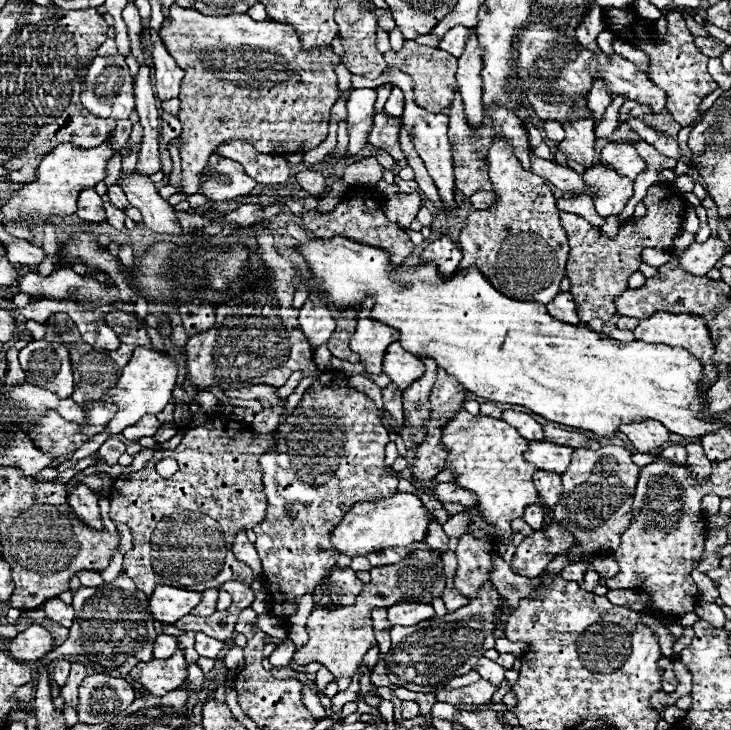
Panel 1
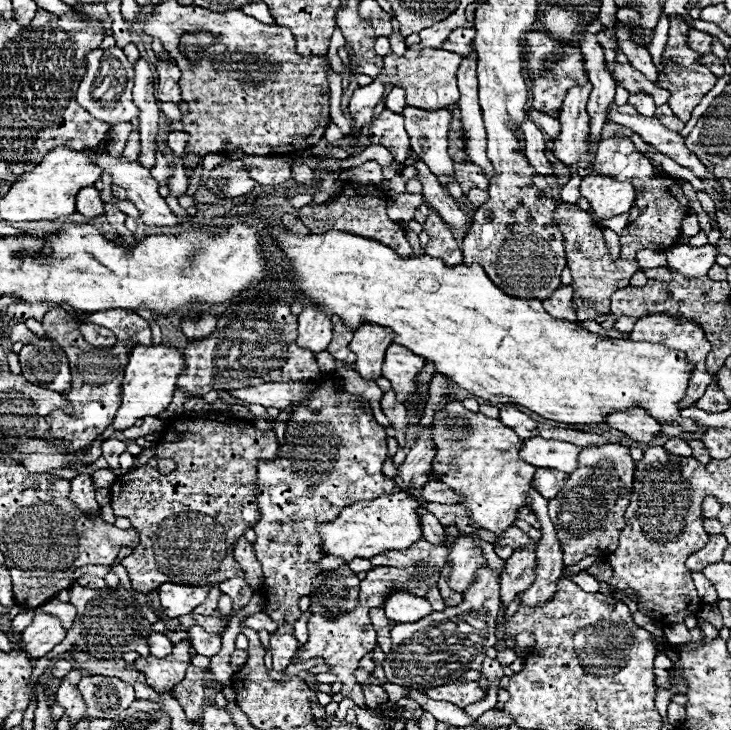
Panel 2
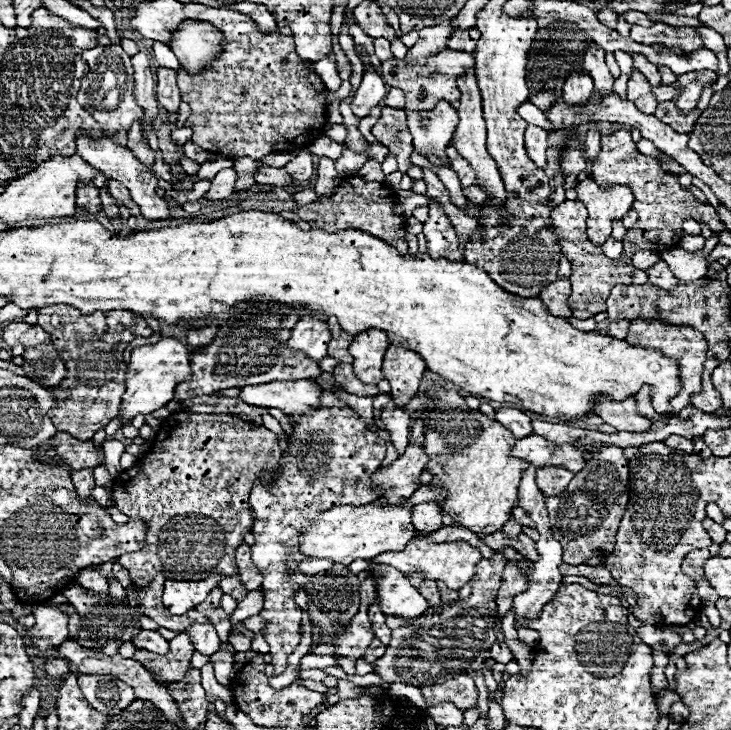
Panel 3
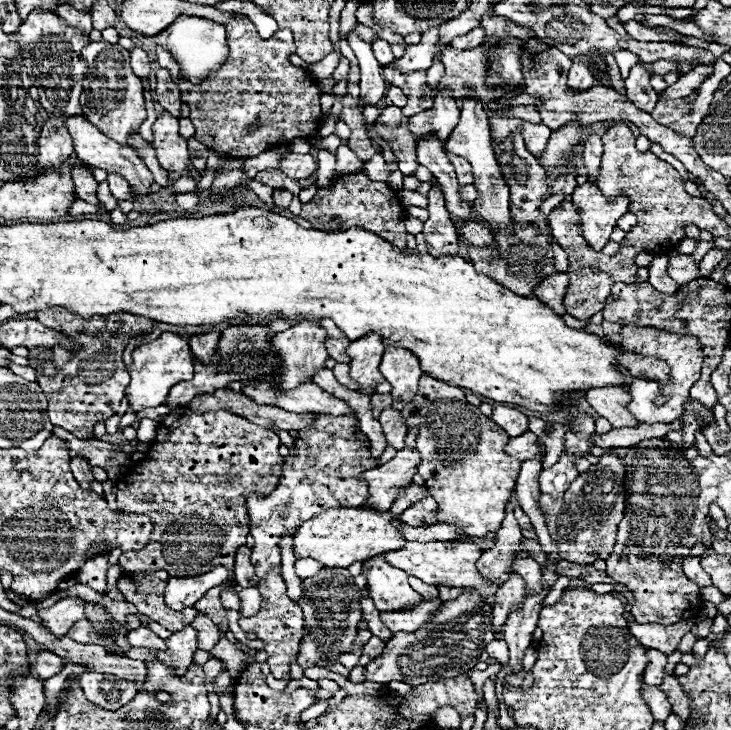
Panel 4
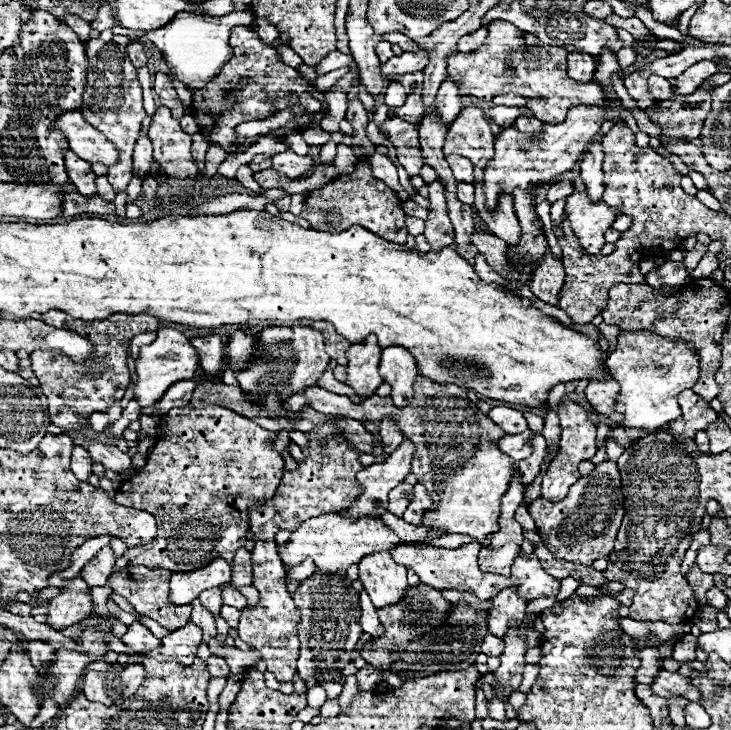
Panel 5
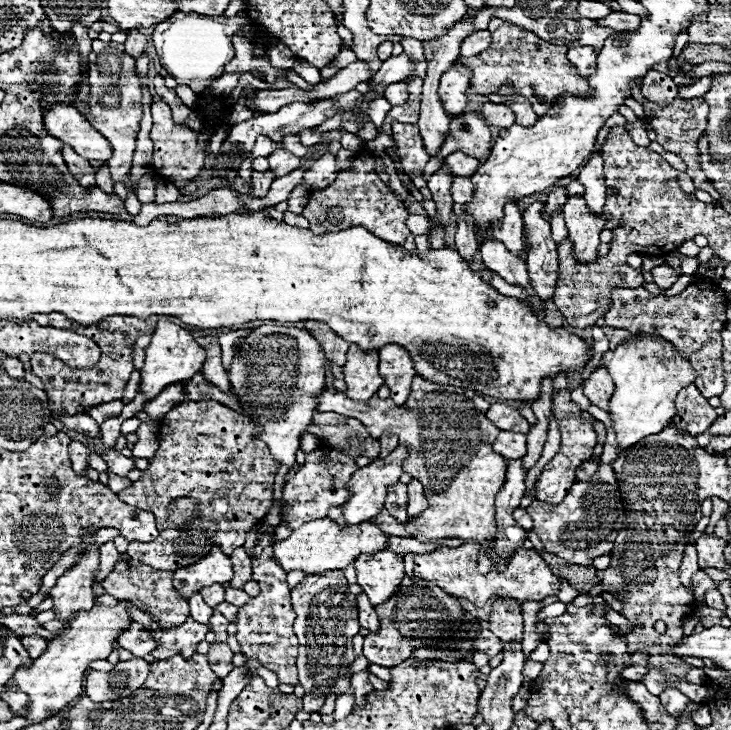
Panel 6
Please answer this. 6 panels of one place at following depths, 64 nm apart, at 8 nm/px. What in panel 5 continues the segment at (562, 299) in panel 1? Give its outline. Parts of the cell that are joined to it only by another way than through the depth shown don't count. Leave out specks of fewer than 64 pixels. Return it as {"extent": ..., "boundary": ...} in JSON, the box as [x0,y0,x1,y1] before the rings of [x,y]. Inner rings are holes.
{"extent":[528,248,564,306],"boundary":[[[548,248],[548,252],[536,262],[536,268],[532,272],[528,286],[536,298],[540,298],[546,304],[556,306],[562,282],[564,282],[562,262]]]}

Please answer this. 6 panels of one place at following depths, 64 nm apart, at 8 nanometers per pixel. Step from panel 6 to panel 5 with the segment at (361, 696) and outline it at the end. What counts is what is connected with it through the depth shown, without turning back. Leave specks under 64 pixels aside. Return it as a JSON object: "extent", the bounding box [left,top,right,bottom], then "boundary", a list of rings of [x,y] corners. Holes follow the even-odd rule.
{"extent":[356,666,384,692],"boundary":[[[364,666],[364,668],[360,668],[358,672],[356,672],[356,678],[358,678],[358,690],[360,692],[368,692],[368,690],[372,690],[372,684],[376,684],[376,682],[380,682],[382,680],[382,676],[378,674],[380,670],[384,670],[384,668],[372,668],[372,666]]]}

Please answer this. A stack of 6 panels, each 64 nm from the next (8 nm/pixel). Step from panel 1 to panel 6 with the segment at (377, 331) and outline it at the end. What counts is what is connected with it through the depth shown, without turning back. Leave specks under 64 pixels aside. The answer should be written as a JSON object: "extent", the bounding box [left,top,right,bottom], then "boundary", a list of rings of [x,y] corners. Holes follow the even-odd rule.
{"extent":[344,344,384,402],"boundary":[[[350,344],[346,356],[344,394],[352,400],[368,402],[384,384],[382,376],[378,374],[378,350],[360,350],[356,344]]]}

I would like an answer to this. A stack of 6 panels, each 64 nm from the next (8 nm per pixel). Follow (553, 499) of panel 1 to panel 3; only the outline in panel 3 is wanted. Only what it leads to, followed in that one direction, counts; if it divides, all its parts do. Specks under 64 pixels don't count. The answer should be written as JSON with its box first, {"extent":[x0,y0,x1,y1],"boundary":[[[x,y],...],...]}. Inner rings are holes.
{"extent":[536,466,574,496],"boundary":[[[546,466],[546,468],[538,468],[538,472],[536,472],[536,482],[544,496],[562,494],[572,478],[574,478],[574,474],[560,466]]]}

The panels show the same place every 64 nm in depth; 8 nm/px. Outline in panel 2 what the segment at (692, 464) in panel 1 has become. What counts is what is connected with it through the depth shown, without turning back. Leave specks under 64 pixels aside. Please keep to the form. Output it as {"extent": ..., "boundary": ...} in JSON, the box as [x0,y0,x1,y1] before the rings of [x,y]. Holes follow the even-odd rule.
{"extent":[688,440,711,464],"boundary":[[[692,440],[688,442],[690,448],[692,448],[692,456],[702,464],[708,464],[711,460],[708,450],[701,440]]]}

